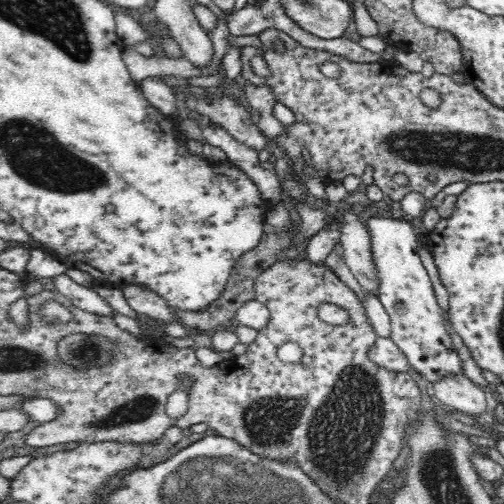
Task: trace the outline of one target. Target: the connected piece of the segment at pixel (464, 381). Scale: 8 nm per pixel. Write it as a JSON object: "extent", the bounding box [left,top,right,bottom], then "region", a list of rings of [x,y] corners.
{"extent":[433,372,486,414],"region":[[[448,372],[433,383],[434,396],[444,404],[465,414],[482,414],[486,410],[485,389],[465,375]]]}

